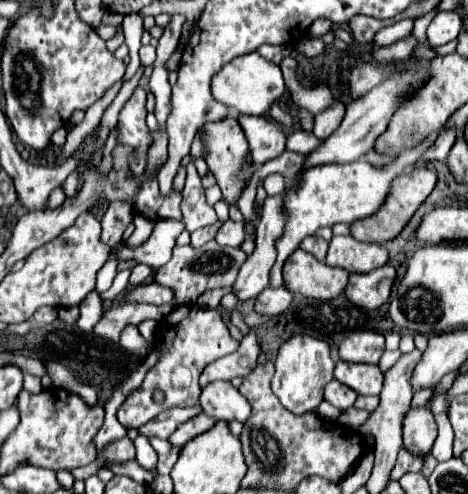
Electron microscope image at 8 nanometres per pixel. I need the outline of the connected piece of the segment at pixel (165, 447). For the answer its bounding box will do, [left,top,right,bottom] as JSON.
[147,437,181,475]

